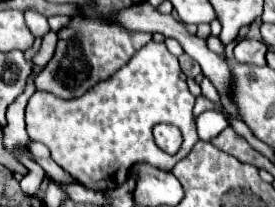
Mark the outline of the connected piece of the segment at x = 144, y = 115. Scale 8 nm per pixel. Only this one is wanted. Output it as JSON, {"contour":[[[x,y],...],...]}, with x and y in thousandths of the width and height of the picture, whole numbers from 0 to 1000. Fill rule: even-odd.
{"contour":[[[545,198],[531,208],[436,343],[422,343],[393,391],[371,391],[356,411],[342,411],[320,449],[305,449],[284,478],[211,478],[182,449],[124,449],[102,478],[95,507],[95,643],[109,671],[160,691],[182,739],[189,768],[233,816],[247,826],[262,855],[276,855],[298,894],[313,894],[320,913],[407,913],[429,894],[436,836],[429,816],[451,807],[451,874],[465,865],[465,826],[495,778],[531,778],[575,816],[625,816],[720,681],[713,652],[713,594],[698,575],[698,527],[705,527],[705,469],[684,440],[676,391],[655,382],[655,304],[647,275],[633,275],[596,208],[567,208]],[[575,594],[618,594],[640,604],[662,652],[669,652],[669,691],[655,710],[655,729],[640,749],[611,749],[604,729],[589,729],[553,662],[553,623]]]}

